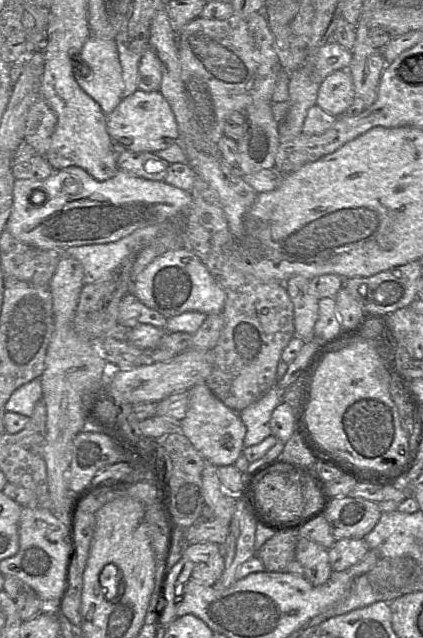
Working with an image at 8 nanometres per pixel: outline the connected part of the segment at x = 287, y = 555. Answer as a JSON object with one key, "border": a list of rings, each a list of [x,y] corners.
{"border":[[[275,532],[257,552],[267,572],[286,572],[288,564],[295,559],[297,533]]]}

